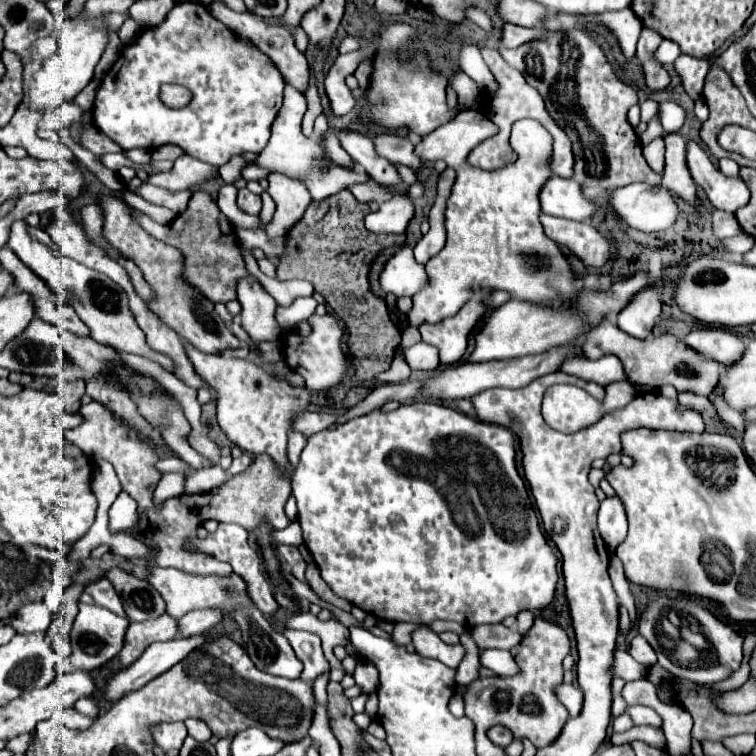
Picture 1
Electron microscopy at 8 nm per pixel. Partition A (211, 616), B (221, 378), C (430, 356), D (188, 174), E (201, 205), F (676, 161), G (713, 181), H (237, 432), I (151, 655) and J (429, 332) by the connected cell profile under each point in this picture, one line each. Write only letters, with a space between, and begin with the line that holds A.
A
B H
C
D
E
F
G
I
J

